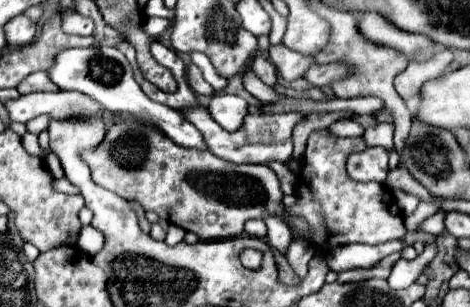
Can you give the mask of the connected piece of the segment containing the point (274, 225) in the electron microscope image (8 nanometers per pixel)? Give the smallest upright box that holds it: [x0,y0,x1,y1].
[265,216,293,246]

